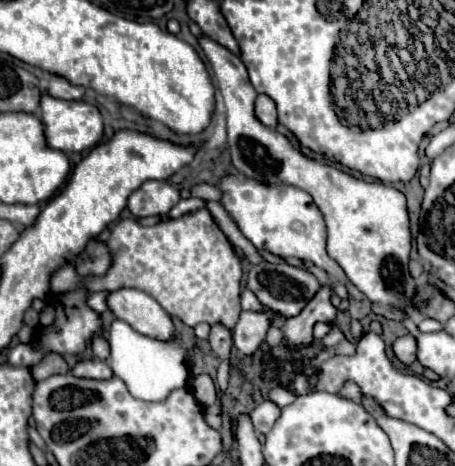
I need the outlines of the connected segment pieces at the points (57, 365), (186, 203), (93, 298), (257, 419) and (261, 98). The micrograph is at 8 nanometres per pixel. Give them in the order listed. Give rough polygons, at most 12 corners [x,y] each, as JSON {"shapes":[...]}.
{"shapes":[[[48,353],[41,363],[31,368],[36,381],[54,374],[70,372],[65,360]],[[181,199],[167,217],[181,217],[205,207],[203,199]],[[109,291],[89,295],[89,307],[97,313],[109,311]],[[265,399],[251,411],[259,433],[271,431],[281,409]],[[257,95],[255,115],[271,129],[277,127],[277,107],[269,95]]]}

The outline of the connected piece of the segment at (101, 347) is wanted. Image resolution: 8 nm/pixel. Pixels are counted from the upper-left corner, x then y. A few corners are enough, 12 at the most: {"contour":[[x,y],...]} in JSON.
{"contour":[[103,337],[93,339],[95,357],[105,361],[109,357],[109,343]]}

